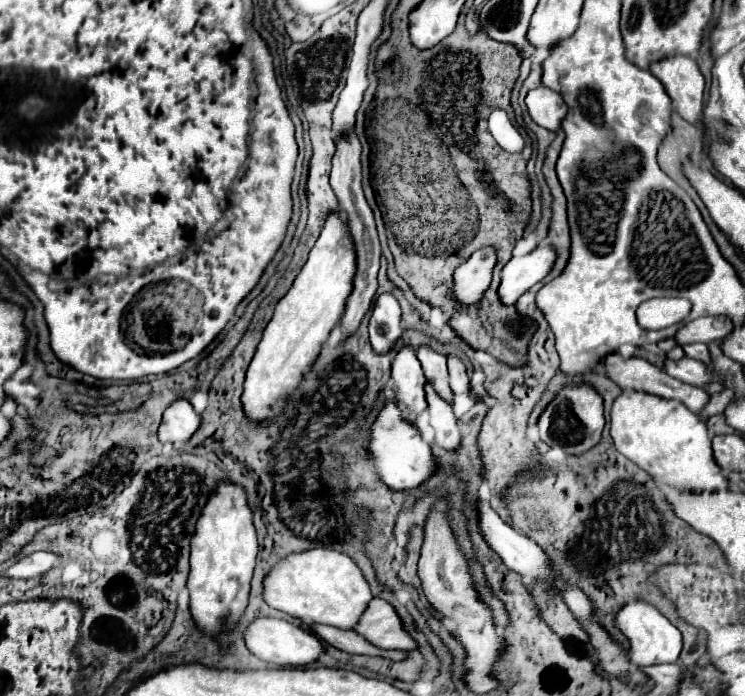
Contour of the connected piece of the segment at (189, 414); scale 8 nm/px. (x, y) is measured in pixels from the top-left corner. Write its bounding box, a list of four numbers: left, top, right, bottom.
[159,400,201,446]

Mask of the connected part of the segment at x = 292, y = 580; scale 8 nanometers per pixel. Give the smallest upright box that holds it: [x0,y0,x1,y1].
[263,548,373,630]

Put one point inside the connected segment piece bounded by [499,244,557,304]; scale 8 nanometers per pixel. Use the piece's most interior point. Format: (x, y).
(520, 273)

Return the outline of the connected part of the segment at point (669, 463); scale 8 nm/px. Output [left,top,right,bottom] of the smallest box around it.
[611,392,729,494]

